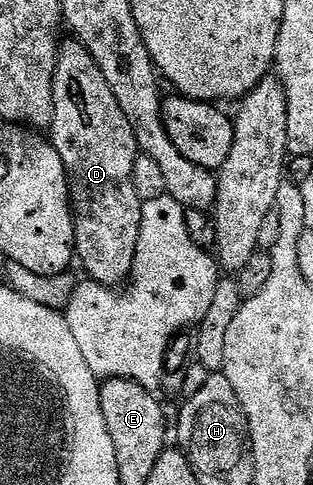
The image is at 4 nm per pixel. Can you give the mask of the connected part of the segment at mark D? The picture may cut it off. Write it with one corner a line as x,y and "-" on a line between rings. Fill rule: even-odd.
76,39
68,40
62,40
57,50
57,66
55,67
55,75
53,76
53,124
51,126
53,137
51,136
51,144
55,147
59,159
63,159
65,180
69,182
69,207
73,210
73,247
75,257
79,265
81,261
82,267
89,272
86,273
88,280
98,281
100,285
121,287
126,284
126,281
132,274
133,260
135,259
137,240
139,239
142,202
137,200
135,191
132,189
132,167
139,154
139,149
135,144
133,125
127,119
127,115
123,115
123,111
119,107
115,95
111,95
111,87
107,87
107,79
103,79
99,67
93,62
91,55
82,47
81,42

